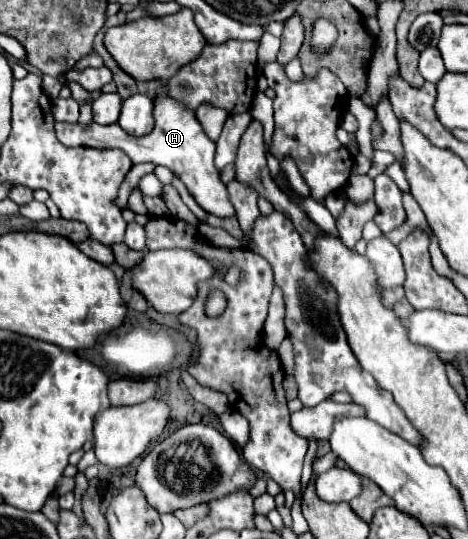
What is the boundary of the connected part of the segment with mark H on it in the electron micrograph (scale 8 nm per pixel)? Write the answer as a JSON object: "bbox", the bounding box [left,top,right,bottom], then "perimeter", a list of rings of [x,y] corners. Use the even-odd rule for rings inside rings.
{"bbox":[54,85,234,217],"perimeter":[[[160,85],[154,97],[154,129],[144,137],[134,137],[127,134],[118,123],[112,125],[98,125],[92,123],[90,127],[80,127],[78,123],[56,123],[54,125],[58,141],[66,147],[96,147],[96,149],[122,149],[132,163],[154,163],[164,165],[174,175],[178,175],[188,191],[194,195],[198,205],[206,209],[206,213],[216,217],[230,217],[234,215],[234,207],[228,199],[226,185],[220,181],[220,173],[214,167],[214,141],[204,133],[198,117],[192,109],[188,109],[182,101],[168,95],[168,87]]]}

